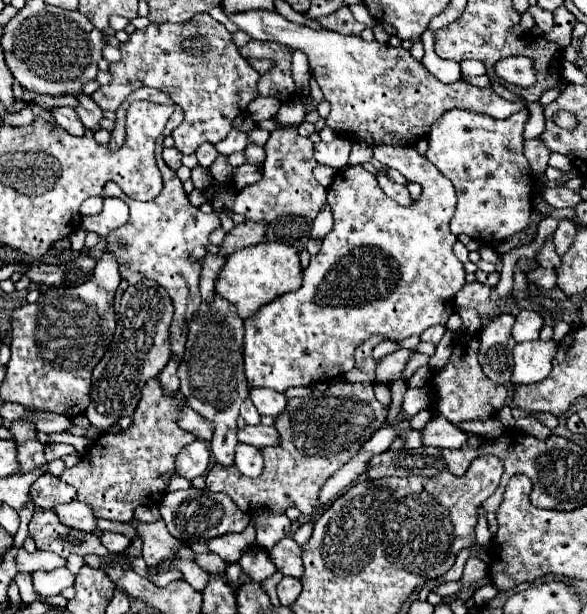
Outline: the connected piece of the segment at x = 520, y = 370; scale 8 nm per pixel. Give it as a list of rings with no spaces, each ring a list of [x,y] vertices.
[[[532,341],[518,343],[514,347],[514,383],[538,383],[552,371],[552,359],[556,355],[556,341]]]

